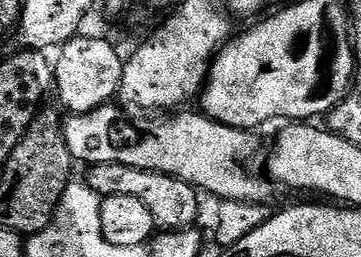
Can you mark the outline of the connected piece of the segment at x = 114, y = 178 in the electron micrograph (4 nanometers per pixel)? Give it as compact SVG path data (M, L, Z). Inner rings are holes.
M98 164L91 167L87 173L86 183L102 198L117 194L118 196L134 196L137 200L142 200L142 204L150 208L157 227L161 231L187 230L197 225L196 217L200 214L201 195L196 187L174 176L156 174L153 170L142 168L126 168L126 164Z

